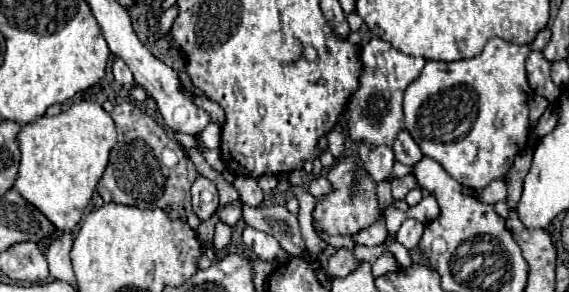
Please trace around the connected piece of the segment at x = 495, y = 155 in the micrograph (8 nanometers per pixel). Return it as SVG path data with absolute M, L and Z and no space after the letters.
M498 36L490 38L480 56L458 62L428 60L420 78L414 80L404 94L406 128L414 142L422 148L424 156L436 160L456 182L466 188L480 190L496 178L504 178L510 170L514 156L528 140L528 98L530 86L526 80L524 62L530 54L528 46L510 44Z

